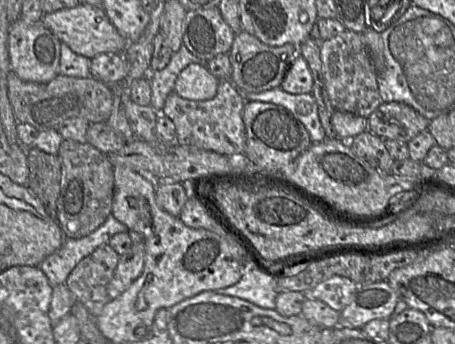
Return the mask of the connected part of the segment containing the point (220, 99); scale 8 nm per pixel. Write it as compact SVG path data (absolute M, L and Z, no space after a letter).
M219 80L217 93L209 100L185 99L172 91L160 113L173 121L178 145L222 155L242 154L245 152L245 127L242 119L245 102L244 95L230 80Z

